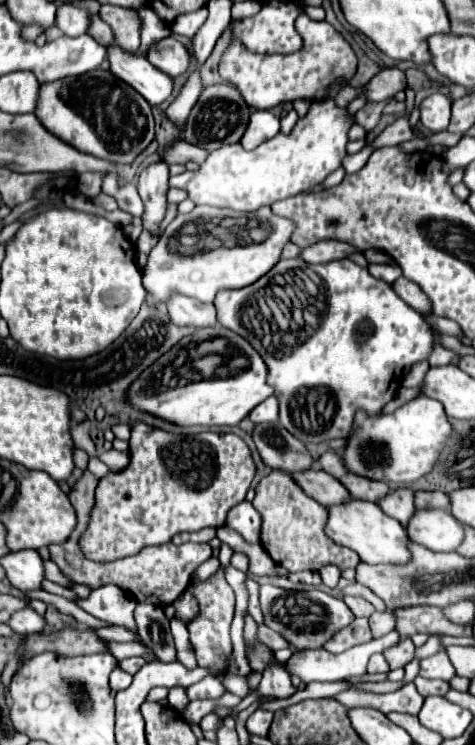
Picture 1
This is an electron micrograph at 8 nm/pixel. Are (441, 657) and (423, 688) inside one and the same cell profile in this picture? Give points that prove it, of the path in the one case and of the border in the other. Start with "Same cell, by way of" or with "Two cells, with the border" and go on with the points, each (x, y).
Two cells, with the border (419, 676), (429, 679), (440, 679), (449, 683)

